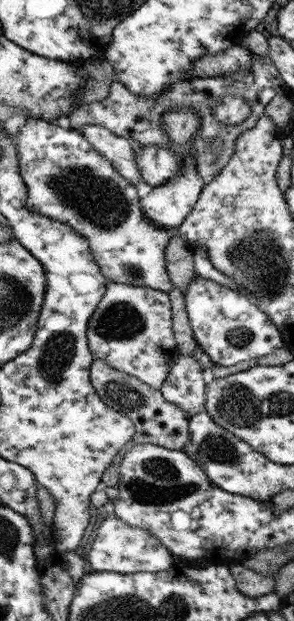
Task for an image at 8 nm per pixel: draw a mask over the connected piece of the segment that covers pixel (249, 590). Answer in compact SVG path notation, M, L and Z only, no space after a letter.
M243 564L232 565L229 569L235 578L238 592L246 597L256 598L274 591L275 578L272 575L257 573Z

